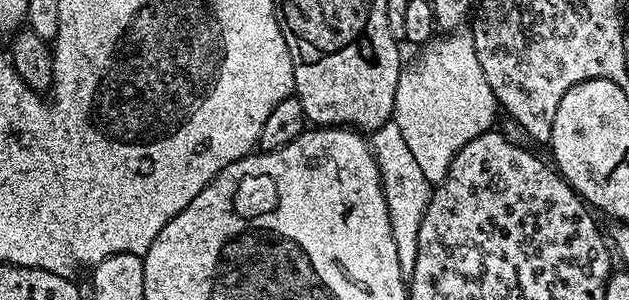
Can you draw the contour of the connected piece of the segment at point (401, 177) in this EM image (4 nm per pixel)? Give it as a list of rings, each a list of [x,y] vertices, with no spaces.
[[[393,120],[373,131],[368,141],[370,149],[374,151],[384,200],[388,204],[388,220],[392,224],[392,240],[396,244],[396,257],[400,259],[400,272],[403,278],[409,280],[416,268],[416,252],[420,248],[420,222],[424,220],[424,212],[428,212],[432,183],[424,176],[423,169],[415,161],[403,133]]]

